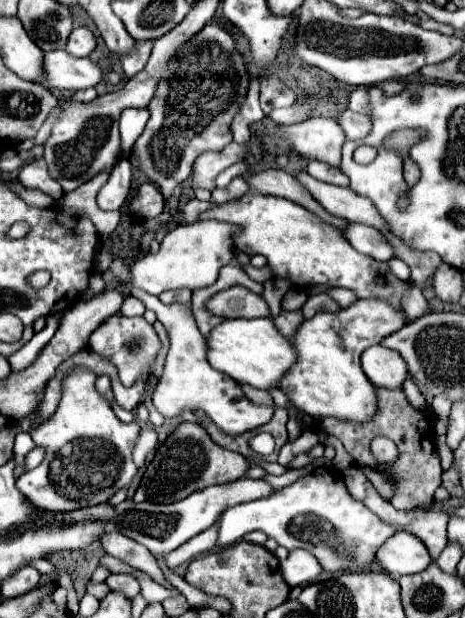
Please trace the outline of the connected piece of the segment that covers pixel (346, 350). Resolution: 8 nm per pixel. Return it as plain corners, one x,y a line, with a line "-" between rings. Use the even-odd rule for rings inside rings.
358,299
338,313
316,313
300,325
292,345
300,353
300,361
280,381
280,389
288,399
314,419
336,417
342,421
368,423
376,415
376,387
368,381
360,365
360,355
370,345
378,345
404,325
406,317
392,311
382,299

